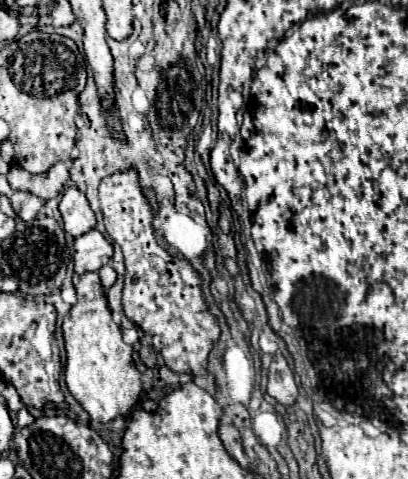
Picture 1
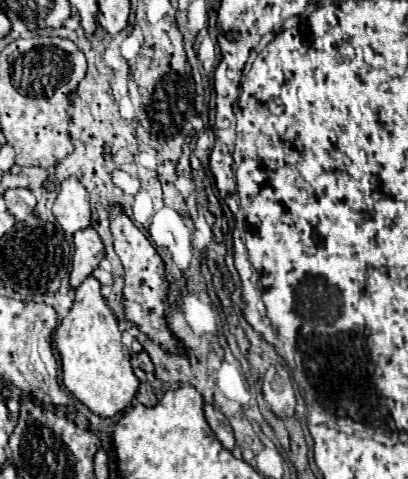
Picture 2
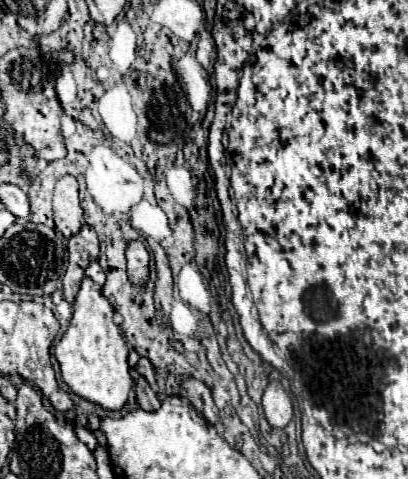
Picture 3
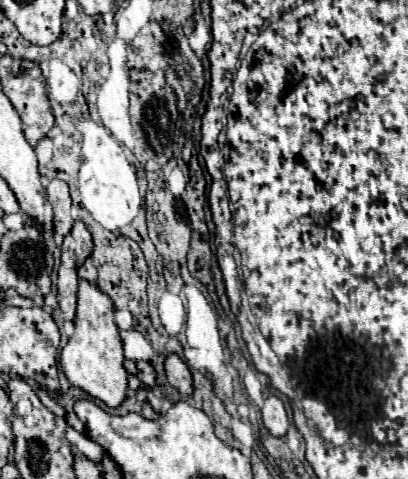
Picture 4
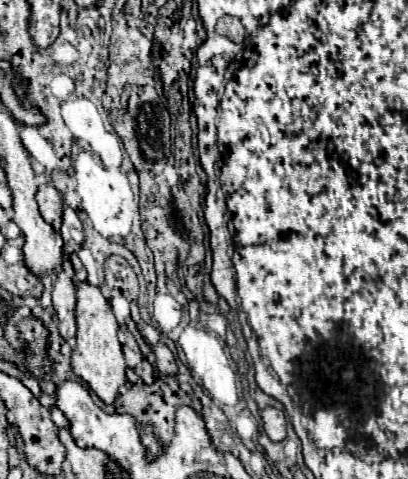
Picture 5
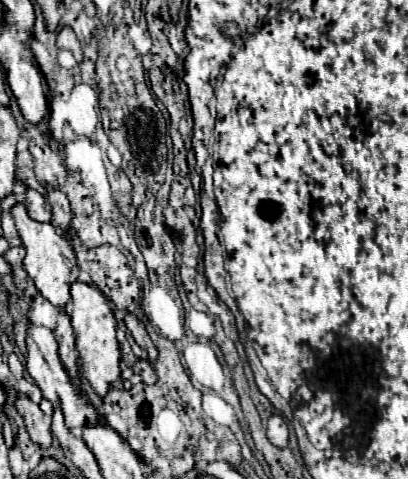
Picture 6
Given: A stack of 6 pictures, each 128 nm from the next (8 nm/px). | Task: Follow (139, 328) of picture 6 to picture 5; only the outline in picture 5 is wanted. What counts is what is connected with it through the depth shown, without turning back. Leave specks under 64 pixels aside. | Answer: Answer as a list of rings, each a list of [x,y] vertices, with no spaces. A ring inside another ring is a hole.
[[[158,342],[152,346],[151,353],[146,357],[148,362],[154,366],[152,360],[155,360],[158,370],[162,374],[178,374],[178,364],[176,364],[176,358],[174,354],[170,352],[170,348],[164,344],[164,342]]]

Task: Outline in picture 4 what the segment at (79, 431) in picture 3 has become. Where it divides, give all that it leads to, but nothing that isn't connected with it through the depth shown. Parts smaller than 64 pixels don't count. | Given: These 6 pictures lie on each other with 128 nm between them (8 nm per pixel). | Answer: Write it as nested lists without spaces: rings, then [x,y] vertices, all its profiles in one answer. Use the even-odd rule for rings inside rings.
[[[39,388],[36,393],[42,404],[44,404],[44,406],[52,411],[56,416],[66,416],[66,410],[59,405],[46,390]]]

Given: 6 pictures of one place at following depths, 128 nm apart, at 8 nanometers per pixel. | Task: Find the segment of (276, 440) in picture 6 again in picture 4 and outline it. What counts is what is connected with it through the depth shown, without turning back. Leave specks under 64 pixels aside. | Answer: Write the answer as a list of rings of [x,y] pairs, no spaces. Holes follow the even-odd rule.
[[[268,396],[262,406],[262,420],[264,426],[270,430],[274,436],[284,436],[288,430],[288,416],[284,402],[278,396]]]

